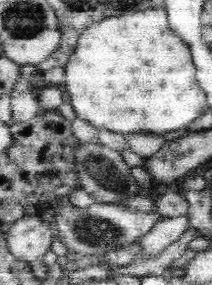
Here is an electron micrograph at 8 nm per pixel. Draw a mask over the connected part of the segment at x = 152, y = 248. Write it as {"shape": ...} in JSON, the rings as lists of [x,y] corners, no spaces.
{"shape":[[[188,213],[177,216],[160,216],[153,222],[153,228],[141,240],[140,256],[152,257],[161,253],[169,244],[190,227]]]}

